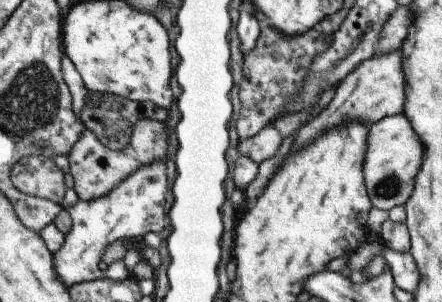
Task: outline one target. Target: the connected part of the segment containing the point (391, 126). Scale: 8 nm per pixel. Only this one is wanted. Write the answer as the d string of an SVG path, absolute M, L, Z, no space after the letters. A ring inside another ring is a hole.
M399 116L383 117L370 124L366 134L366 147L362 160L362 177L371 206L379 210L389 210L404 205L411 194L411 180L421 162L421 146L413 134L409 122Z

